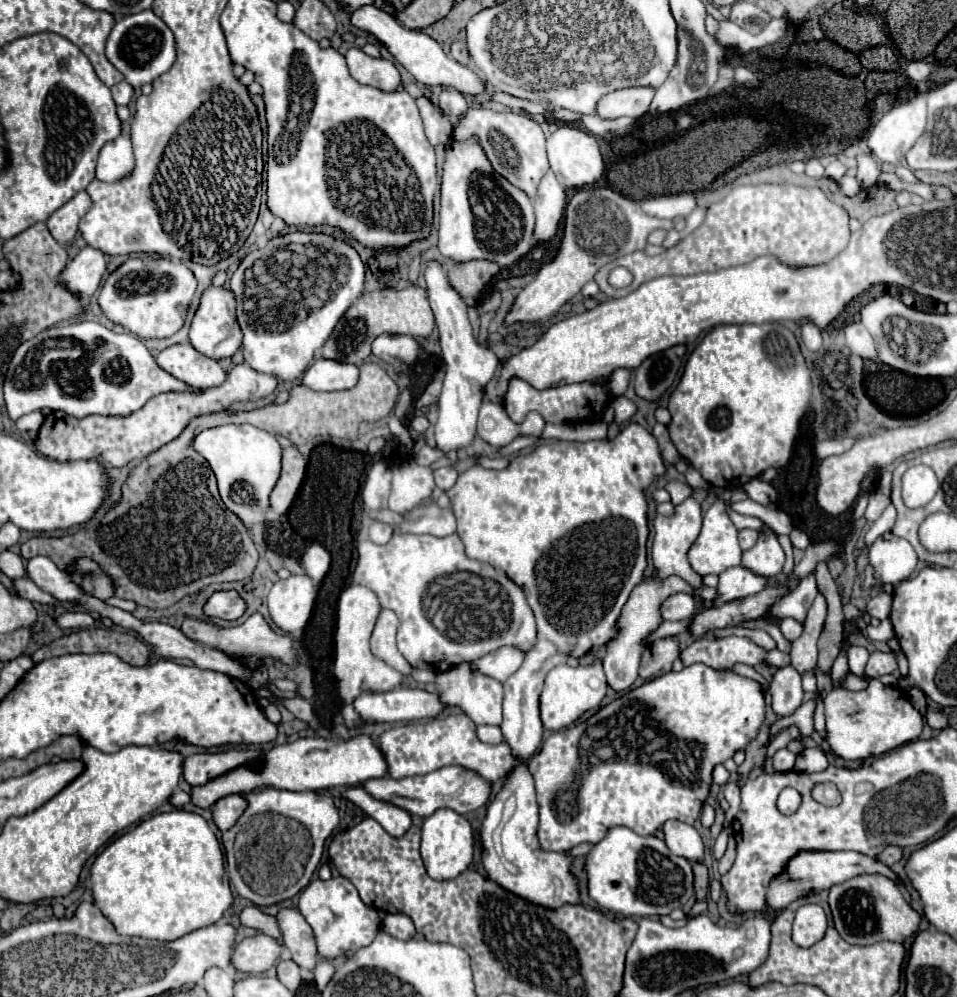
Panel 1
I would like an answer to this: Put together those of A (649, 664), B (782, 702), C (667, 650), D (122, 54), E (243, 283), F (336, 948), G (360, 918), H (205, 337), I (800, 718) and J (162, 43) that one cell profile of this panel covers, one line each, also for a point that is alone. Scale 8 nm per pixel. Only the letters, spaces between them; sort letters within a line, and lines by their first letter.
A C
B
D J
E
F G
H
I

